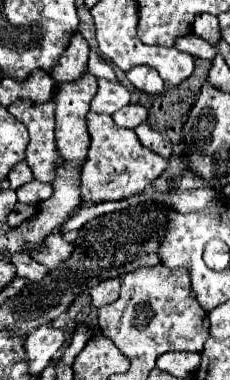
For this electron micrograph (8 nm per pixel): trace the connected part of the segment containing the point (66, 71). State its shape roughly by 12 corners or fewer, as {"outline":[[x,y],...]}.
{"outline":[[77,32],[51,70],[55,82],[87,72],[89,44]]}

